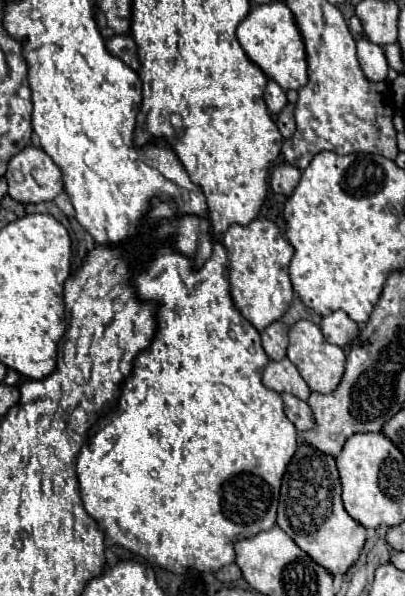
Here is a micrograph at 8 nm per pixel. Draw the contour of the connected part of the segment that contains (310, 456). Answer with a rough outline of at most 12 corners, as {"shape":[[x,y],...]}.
{"shape":[[301,442],[277,526],[345,574],[367,538],[335,458]]}

